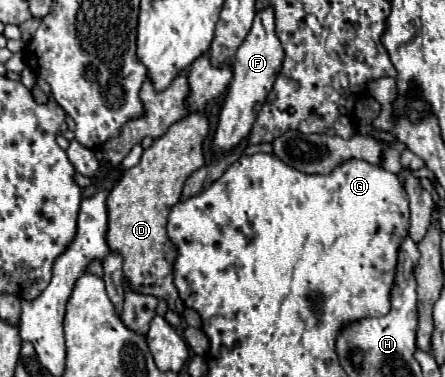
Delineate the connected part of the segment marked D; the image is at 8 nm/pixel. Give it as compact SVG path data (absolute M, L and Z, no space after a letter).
M191 112L187 118L175 122L167 134L157 138L153 146L143 152L137 166L123 172L107 200L107 244L113 252L123 256L125 278L131 282L133 290L165 298L171 308L175 308L175 300L179 298L173 284L173 260L177 258L177 248L173 248L165 224L169 208L181 198L185 180L205 164L203 142L207 134L209 120L203 112Z

